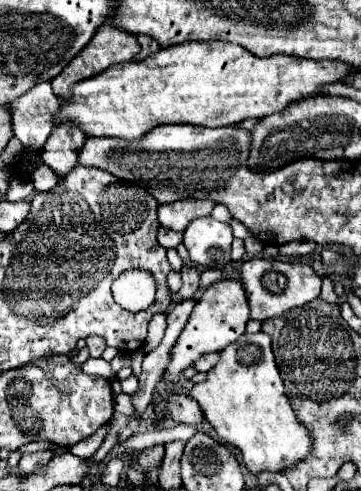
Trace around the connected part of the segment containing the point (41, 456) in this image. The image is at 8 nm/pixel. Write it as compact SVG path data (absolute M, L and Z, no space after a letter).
M37 451L37 453L25 453L17 465L17 471L19 475L29 475L29 473L35 473L39 471L41 467L45 467L53 457L53 451Z

